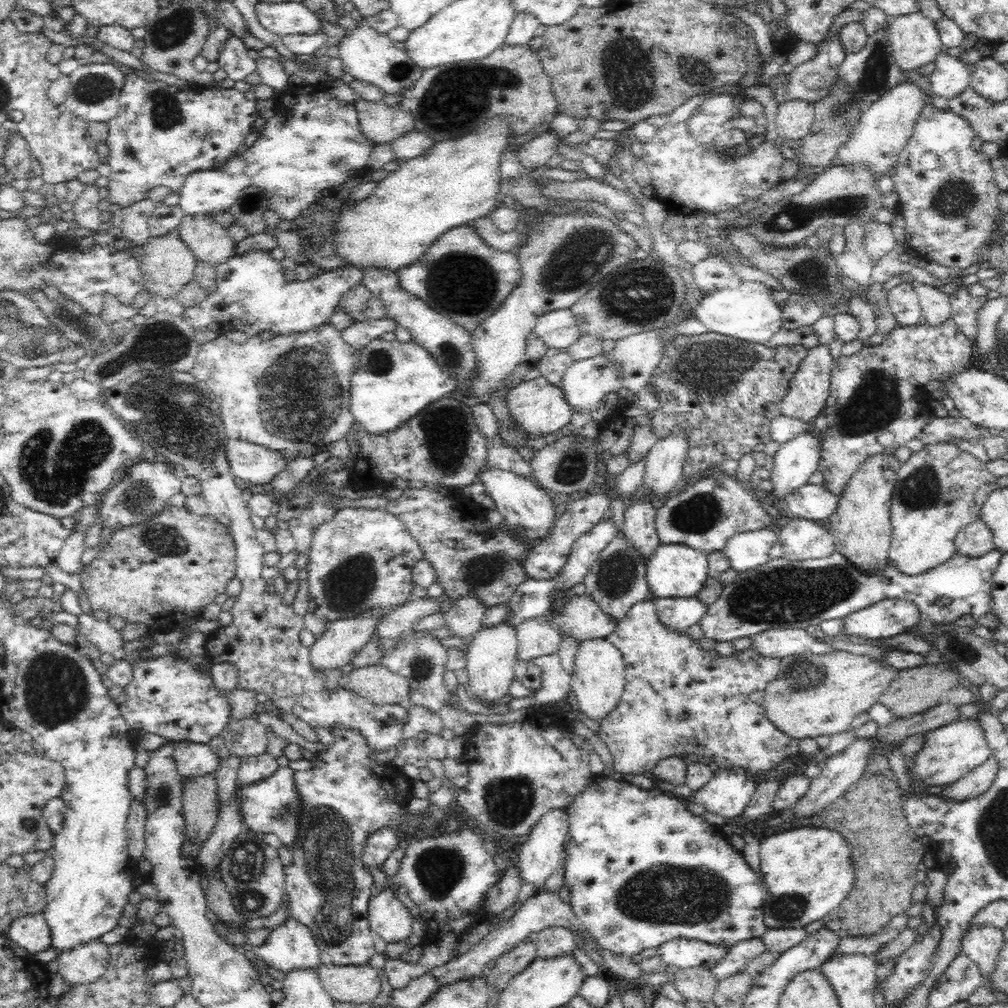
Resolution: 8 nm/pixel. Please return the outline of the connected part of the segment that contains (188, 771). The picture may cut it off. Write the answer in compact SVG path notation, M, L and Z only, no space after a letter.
M182 740L173 742L174 761L178 772L185 778L208 776L219 768L221 759L209 745Z

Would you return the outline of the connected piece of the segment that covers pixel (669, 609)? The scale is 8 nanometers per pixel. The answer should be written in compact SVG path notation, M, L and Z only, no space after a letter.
M696 596L692 598L658 598L655 597L654 606L660 622L676 632L684 632L706 614L707 606L702 604Z

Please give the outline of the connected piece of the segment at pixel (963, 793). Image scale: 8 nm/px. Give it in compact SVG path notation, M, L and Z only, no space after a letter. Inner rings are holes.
M992 757L948 785L940 795L950 802L964 802L965 799L980 796L990 788L999 768L998 760Z

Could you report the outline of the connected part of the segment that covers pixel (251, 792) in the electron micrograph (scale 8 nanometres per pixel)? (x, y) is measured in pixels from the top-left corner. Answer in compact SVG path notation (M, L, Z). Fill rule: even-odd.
M288 766L278 768L272 776L239 790L239 811L244 819L246 831L274 834L285 846L291 846L300 832L300 825L298 825L301 813L300 803L301 800L294 784L294 770Z

